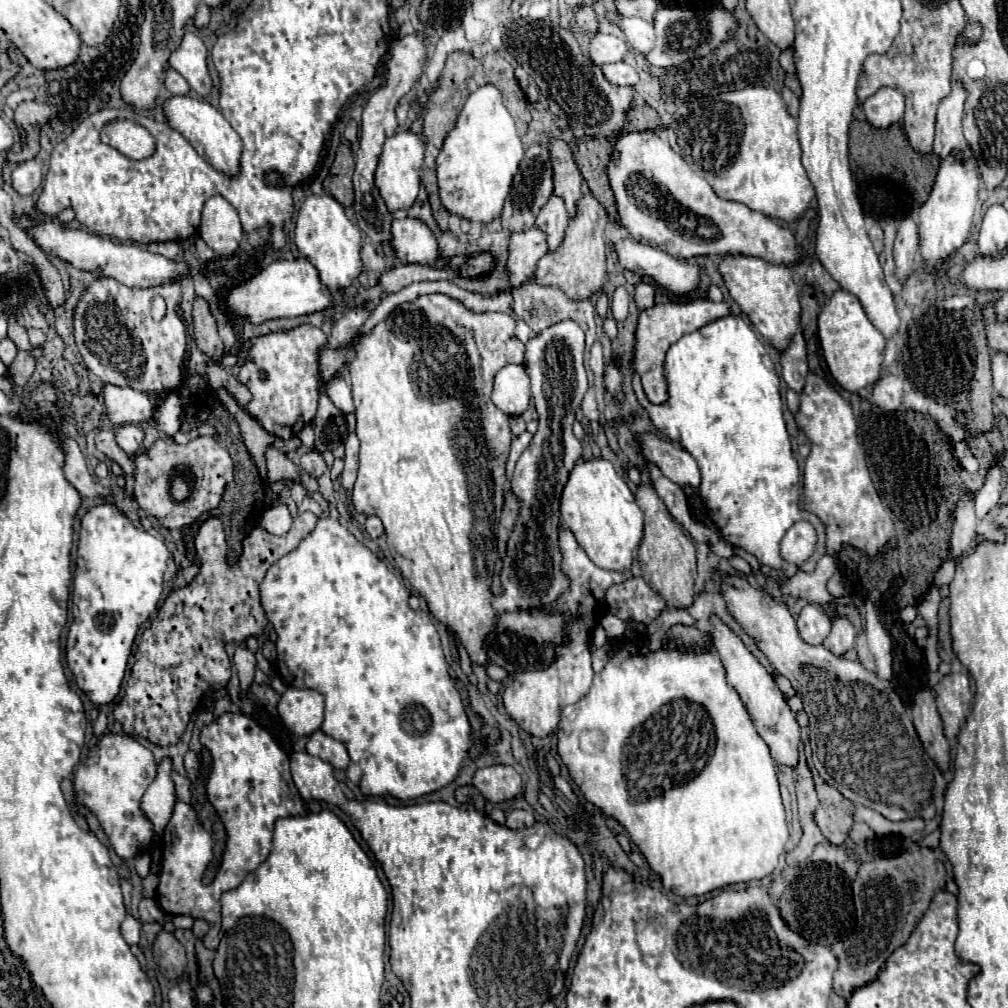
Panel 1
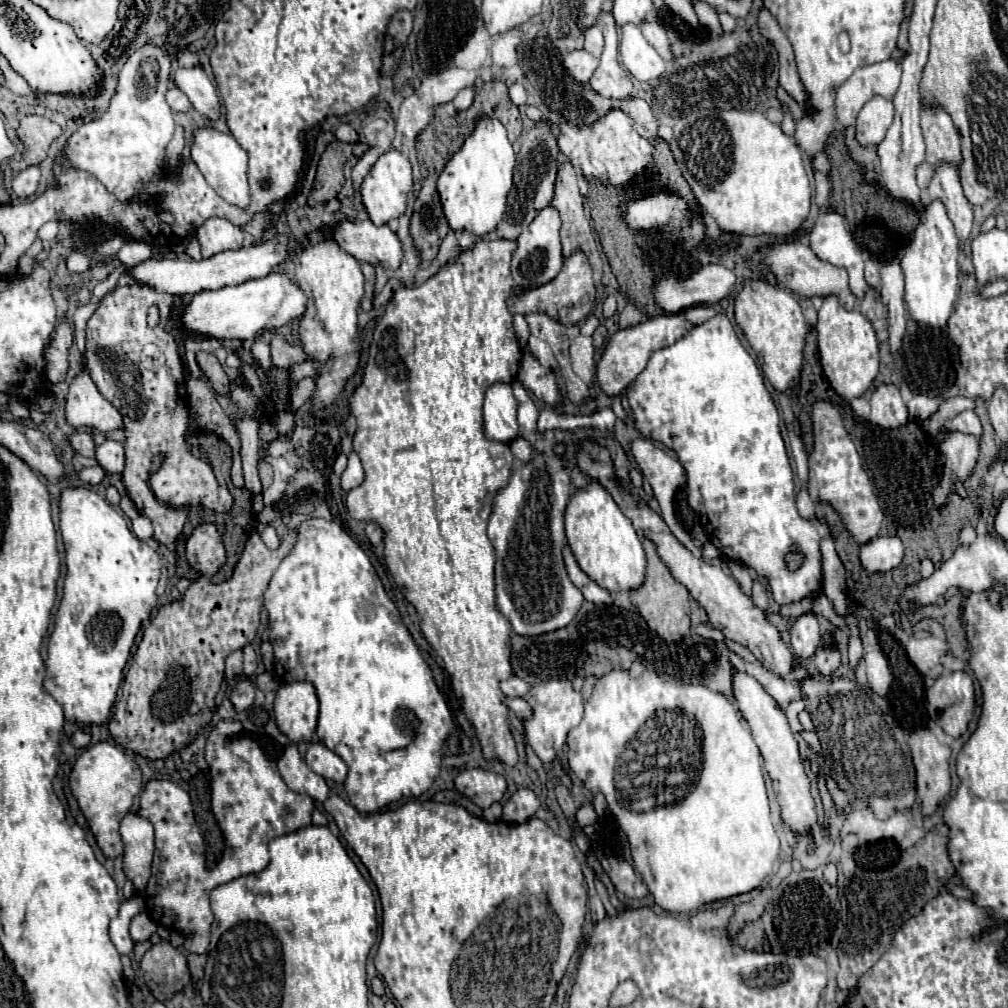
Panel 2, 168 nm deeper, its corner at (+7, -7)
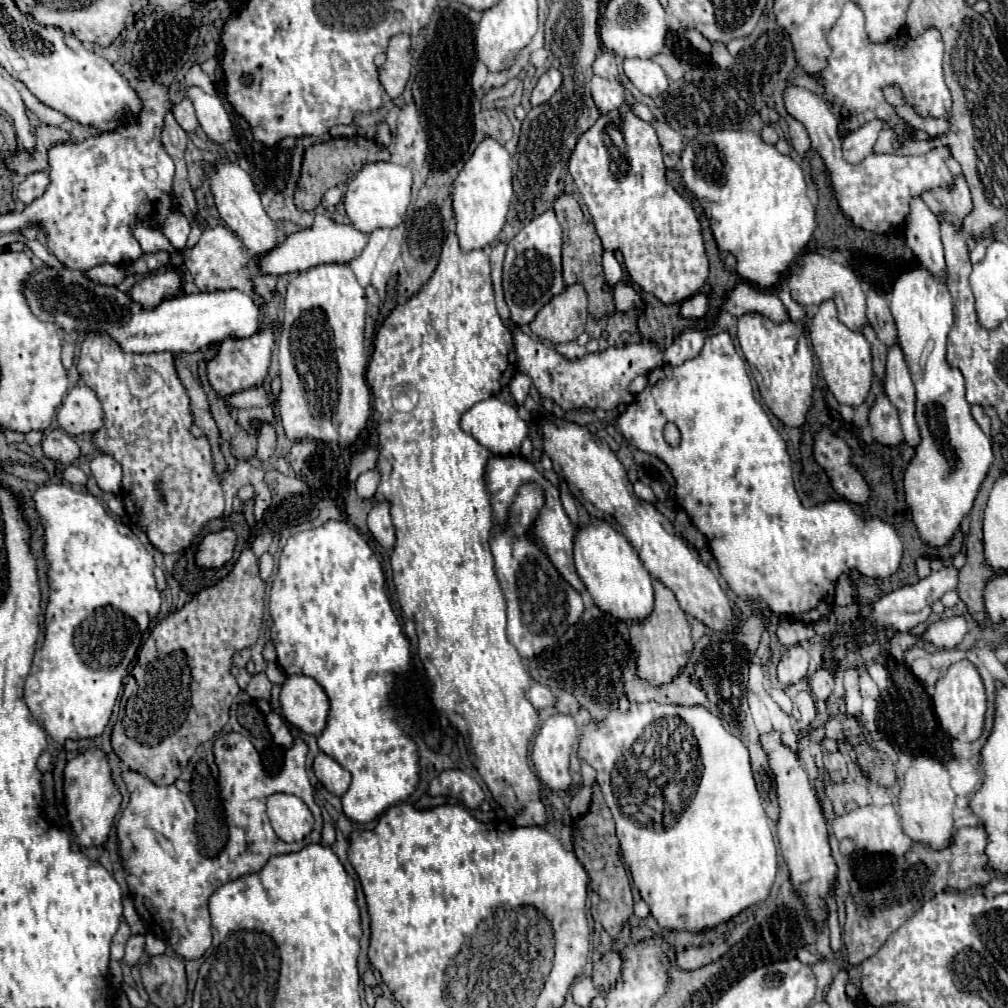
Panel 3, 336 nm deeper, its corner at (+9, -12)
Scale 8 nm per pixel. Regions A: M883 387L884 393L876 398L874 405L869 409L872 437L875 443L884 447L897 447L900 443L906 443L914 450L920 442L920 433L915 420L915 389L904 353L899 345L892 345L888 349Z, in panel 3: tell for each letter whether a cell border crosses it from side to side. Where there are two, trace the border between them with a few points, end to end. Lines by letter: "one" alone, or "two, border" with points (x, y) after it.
A: two, border (884, 392), (897, 412), (905, 442)

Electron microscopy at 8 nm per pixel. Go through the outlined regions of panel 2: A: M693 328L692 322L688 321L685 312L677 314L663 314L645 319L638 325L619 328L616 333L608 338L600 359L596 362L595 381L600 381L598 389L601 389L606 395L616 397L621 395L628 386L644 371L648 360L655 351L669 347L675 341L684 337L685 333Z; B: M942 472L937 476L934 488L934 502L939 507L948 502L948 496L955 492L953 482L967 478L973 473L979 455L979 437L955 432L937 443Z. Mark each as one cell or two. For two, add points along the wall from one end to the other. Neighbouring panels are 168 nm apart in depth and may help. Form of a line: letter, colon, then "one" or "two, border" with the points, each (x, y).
A: one
B: one

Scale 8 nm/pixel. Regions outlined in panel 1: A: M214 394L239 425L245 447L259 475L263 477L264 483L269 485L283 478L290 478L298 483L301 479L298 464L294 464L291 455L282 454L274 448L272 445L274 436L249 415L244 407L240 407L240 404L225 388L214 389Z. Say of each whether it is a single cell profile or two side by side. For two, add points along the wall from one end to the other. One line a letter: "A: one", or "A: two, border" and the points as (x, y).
A: two, border (271, 445), (264, 450), (266, 474), (263, 478)

